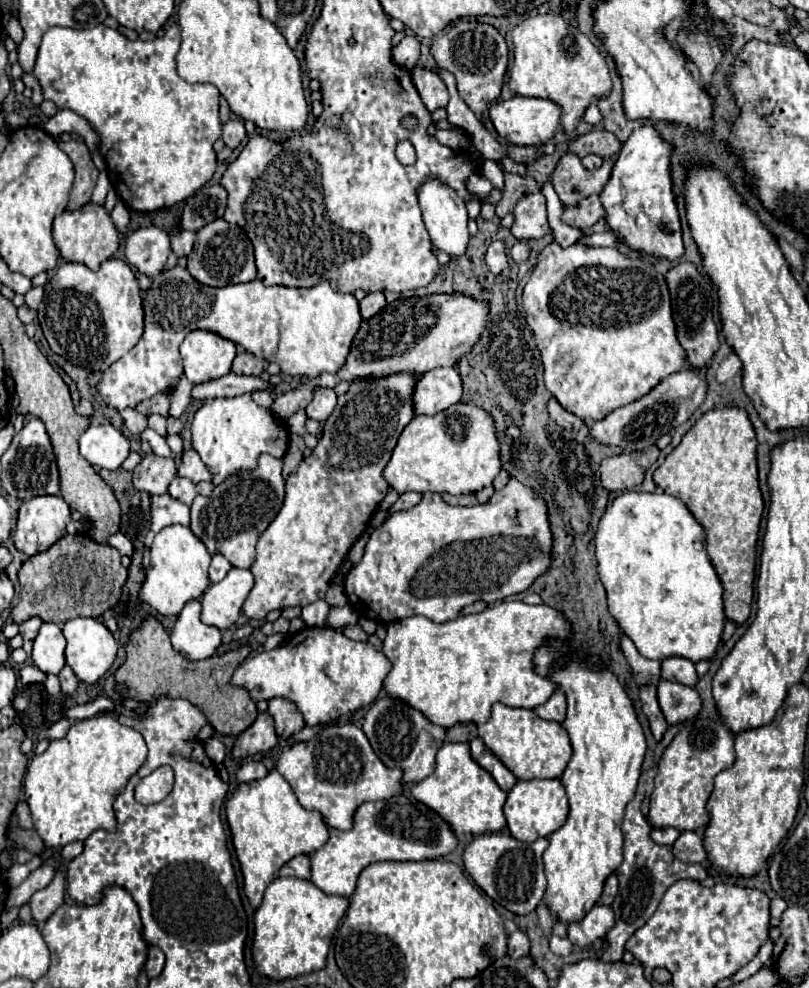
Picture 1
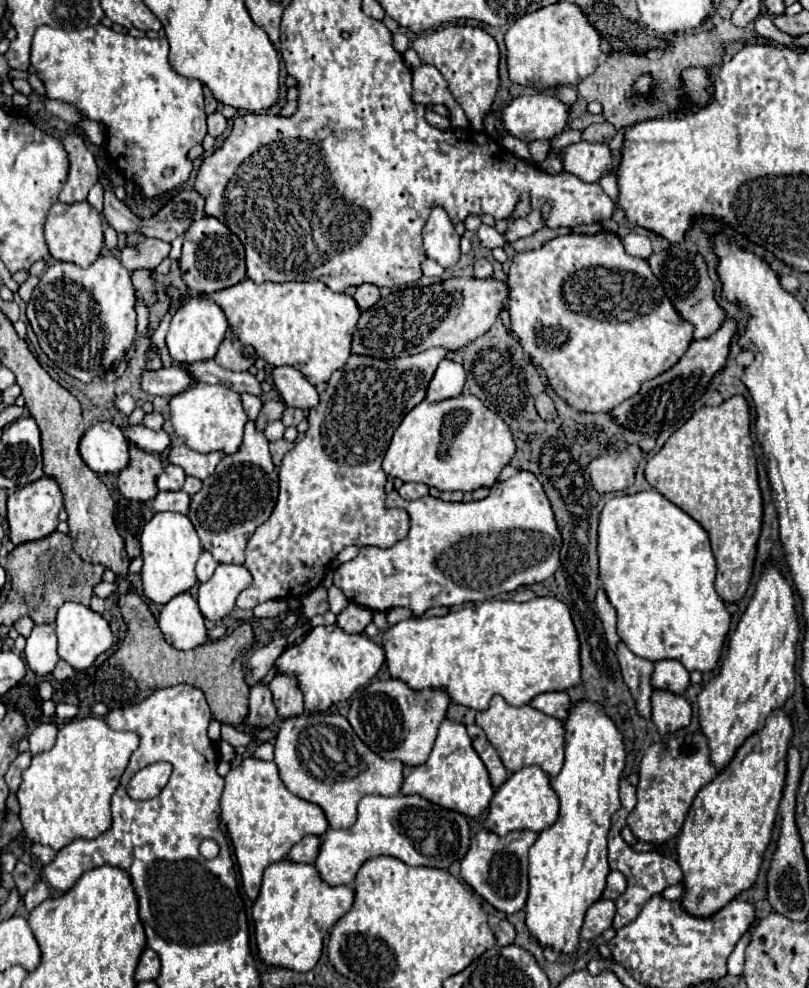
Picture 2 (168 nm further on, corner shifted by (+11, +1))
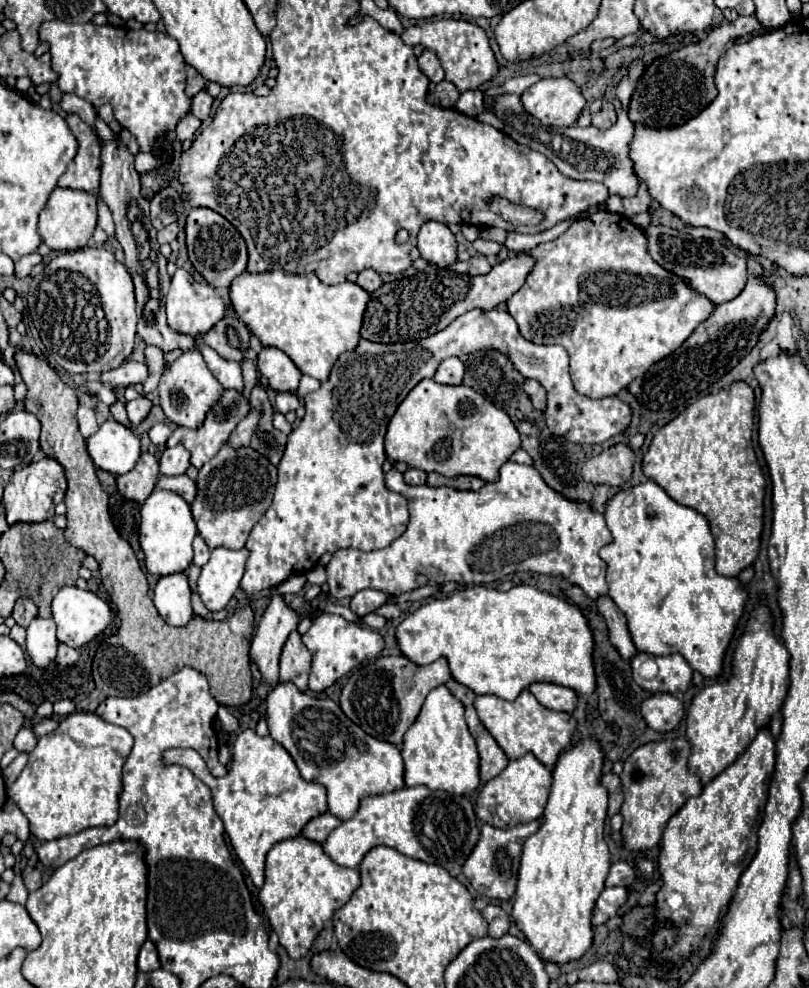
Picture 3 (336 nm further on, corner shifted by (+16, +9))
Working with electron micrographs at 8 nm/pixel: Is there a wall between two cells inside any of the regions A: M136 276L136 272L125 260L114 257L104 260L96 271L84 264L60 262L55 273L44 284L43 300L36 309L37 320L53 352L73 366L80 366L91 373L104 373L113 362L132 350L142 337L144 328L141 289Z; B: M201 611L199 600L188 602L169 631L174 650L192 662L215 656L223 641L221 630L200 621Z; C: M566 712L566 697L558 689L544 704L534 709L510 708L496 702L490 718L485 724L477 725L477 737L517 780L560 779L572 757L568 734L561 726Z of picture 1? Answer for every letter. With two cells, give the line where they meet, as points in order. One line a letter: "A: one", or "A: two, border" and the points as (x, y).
A: one
B: one
C: two, border (533, 709), (540, 717), (560, 723)

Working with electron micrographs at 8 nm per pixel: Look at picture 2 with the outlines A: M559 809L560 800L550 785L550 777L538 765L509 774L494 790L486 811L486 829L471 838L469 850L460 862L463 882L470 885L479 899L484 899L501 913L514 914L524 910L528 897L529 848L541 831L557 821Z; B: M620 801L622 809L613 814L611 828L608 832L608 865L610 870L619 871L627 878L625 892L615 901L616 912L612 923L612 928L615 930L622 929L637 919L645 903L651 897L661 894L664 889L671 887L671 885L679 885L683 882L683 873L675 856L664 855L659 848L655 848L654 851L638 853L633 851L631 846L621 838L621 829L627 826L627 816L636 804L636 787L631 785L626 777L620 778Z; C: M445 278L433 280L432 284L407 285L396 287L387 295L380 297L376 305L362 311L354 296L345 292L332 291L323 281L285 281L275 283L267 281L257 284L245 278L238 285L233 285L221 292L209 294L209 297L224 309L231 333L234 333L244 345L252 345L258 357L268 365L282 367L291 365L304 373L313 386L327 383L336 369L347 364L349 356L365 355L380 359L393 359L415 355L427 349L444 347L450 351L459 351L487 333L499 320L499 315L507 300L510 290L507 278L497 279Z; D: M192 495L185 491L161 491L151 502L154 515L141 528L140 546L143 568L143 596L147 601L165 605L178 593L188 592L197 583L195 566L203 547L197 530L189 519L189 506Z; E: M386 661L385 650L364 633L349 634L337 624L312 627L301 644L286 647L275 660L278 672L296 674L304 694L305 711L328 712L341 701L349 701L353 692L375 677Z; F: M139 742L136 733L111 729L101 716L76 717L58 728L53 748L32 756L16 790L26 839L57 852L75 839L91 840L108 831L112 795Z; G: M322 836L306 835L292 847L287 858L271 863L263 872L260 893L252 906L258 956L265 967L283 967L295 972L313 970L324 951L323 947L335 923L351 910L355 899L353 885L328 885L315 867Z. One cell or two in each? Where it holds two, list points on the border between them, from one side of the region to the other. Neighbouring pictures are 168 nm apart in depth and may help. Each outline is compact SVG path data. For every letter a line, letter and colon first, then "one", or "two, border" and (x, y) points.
A: two, border (485, 830), (501, 836), (517, 829), (530, 829), (538, 833)
B: one
C: two, border (362, 311), (352, 333), (352, 353)
D: two, border (154, 512), (158, 510), (174, 510), (187, 515)
E: one
F: one
G: two, border (285, 858), (299, 862), (313, 864)

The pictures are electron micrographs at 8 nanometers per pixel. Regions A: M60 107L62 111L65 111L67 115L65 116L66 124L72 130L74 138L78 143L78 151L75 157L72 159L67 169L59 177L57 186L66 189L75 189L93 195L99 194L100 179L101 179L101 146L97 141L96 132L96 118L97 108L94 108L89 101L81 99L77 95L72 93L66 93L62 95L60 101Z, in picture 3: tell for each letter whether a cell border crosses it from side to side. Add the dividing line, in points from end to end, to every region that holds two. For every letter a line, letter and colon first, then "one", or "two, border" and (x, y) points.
A: two, border (67, 114), (77, 114), (95, 131)

